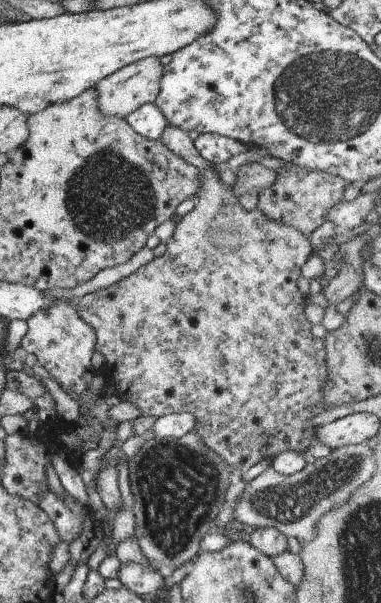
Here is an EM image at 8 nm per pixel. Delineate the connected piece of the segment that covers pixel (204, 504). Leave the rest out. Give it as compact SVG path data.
M193 431L177 439L143 441L138 452L128 458L127 468L134 514L133 536L148 560L147 567L158 573L161 566L173 571L192 561L199 554L202 538L216 531L214 520L235 473Z

